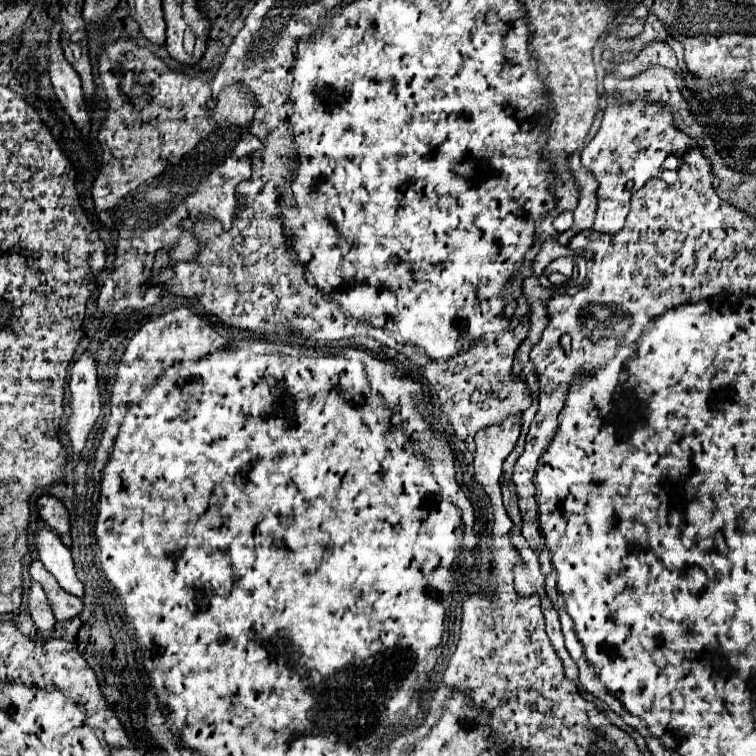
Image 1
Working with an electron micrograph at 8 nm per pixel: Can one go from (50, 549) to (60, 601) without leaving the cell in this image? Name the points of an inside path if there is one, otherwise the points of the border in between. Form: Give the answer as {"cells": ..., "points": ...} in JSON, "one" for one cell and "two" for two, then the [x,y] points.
{"cells":"two","points":[[37,558],[56,578],[56,581],[63,590],[82,598]]}

